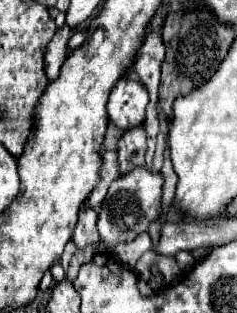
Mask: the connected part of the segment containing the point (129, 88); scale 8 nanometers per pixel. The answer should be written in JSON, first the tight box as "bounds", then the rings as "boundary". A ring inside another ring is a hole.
{"bounds":[108,77,148,129],"boundary":[[[122,77],[108,99],[108,115],[120,129],[132,129],[142,125],[144,111],[148,105],[148,91],[140,81],[132,81]]]}

